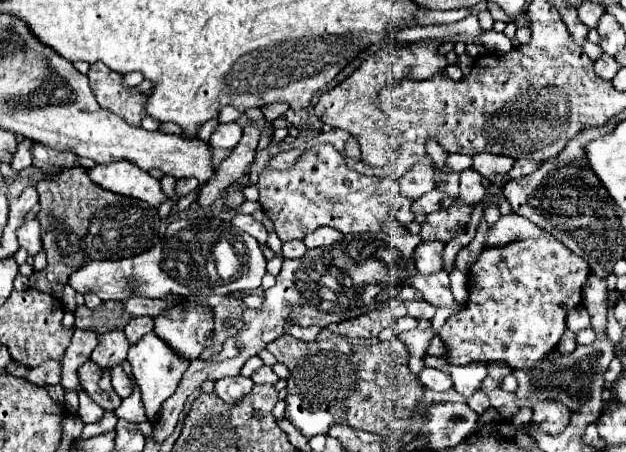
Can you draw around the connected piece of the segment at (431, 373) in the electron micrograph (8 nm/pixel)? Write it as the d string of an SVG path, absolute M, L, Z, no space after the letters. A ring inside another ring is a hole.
M422 369L418 379L422 381L424 387L428 387L432 391L448 391L452 387L450 377L440 369Z

